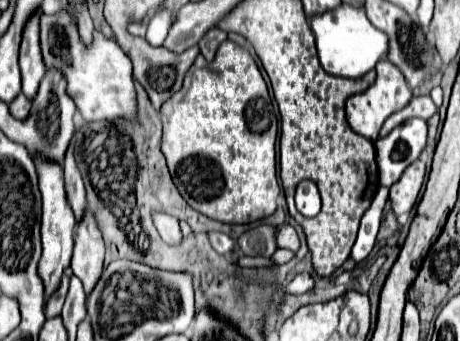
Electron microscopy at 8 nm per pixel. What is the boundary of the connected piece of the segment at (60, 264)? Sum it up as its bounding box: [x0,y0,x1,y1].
[34,157,76,299]

